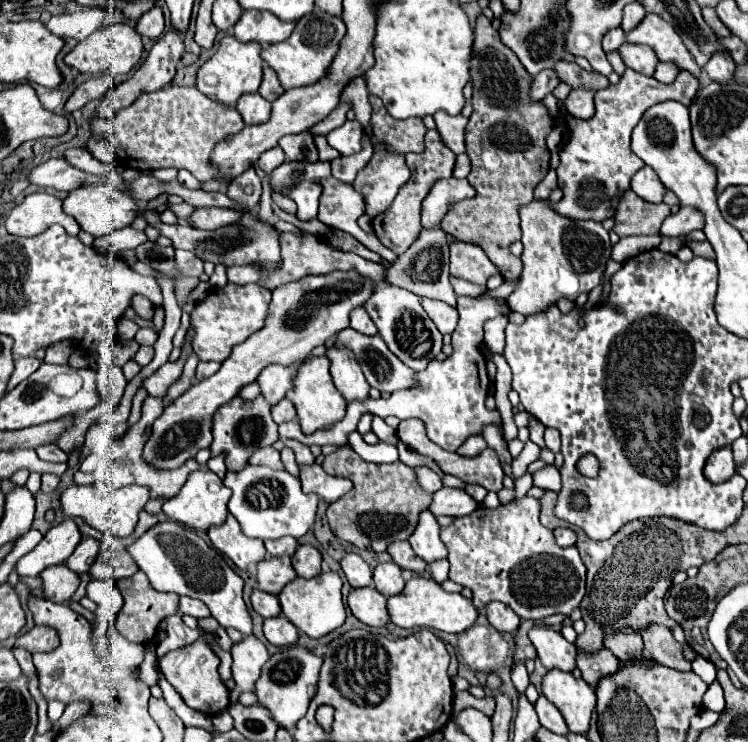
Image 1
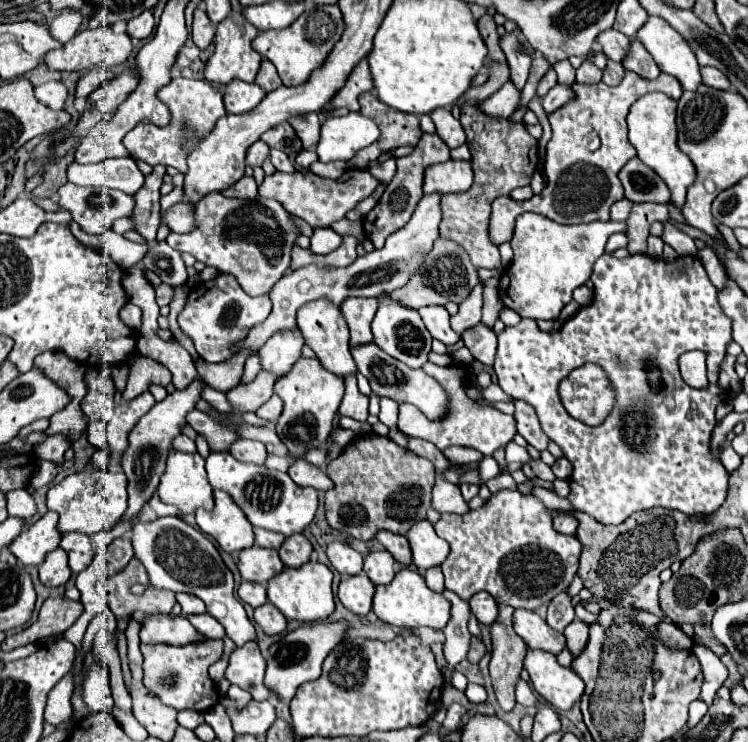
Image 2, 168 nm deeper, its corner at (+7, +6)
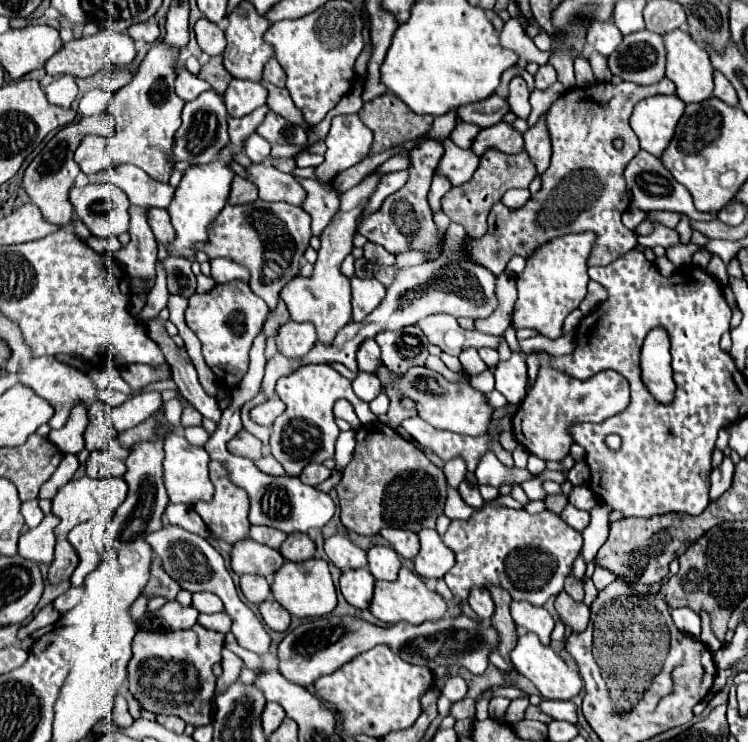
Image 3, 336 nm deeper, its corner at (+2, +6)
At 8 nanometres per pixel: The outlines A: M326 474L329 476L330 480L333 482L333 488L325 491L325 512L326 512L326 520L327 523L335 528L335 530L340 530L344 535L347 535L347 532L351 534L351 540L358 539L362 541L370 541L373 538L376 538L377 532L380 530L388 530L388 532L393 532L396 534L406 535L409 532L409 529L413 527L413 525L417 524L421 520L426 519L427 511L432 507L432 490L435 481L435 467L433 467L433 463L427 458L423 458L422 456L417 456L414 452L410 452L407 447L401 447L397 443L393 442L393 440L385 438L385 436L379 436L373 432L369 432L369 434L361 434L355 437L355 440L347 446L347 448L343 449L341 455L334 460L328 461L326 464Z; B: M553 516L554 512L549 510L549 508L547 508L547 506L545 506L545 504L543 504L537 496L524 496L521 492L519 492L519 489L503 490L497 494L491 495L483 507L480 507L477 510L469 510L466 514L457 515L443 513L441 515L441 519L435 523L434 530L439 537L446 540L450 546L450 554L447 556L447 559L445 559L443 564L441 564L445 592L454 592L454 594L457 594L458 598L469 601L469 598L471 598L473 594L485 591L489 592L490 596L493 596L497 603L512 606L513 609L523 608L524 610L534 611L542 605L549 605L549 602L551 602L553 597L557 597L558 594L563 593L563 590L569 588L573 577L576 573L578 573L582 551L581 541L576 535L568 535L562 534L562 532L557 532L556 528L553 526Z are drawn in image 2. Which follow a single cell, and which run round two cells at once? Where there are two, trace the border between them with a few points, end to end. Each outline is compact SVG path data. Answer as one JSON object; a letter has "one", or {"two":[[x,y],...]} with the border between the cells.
{"A":"one","B":"one"}

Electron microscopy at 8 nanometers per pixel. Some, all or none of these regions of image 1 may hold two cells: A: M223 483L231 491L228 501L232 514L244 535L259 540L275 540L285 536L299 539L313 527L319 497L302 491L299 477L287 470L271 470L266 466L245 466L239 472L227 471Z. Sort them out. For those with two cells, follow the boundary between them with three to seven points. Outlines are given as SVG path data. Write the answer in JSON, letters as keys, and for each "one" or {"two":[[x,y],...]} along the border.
{"A":"one"}

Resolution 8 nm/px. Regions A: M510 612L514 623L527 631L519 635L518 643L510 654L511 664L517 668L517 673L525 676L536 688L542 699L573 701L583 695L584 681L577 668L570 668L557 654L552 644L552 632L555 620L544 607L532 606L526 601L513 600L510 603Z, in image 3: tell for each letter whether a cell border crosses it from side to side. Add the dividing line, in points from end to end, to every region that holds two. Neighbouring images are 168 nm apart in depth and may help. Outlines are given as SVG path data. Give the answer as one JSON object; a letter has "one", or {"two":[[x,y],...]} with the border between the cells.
{"A":{"two":[[527,632],[532,632],[544,645],[552,646]]}}

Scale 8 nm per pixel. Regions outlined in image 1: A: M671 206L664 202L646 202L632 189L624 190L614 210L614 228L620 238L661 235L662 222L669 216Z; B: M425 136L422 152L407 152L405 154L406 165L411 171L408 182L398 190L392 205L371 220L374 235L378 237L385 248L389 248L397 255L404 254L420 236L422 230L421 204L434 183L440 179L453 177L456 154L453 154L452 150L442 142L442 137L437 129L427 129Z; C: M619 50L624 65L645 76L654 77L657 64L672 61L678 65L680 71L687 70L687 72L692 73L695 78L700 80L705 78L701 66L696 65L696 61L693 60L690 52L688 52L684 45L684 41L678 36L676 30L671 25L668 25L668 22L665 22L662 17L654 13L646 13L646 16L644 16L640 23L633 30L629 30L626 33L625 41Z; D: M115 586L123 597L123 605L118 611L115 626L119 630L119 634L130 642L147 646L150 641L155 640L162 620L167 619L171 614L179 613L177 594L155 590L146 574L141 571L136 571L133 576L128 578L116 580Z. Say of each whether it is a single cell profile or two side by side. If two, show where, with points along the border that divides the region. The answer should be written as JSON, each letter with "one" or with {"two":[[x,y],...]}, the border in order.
{"A":"one","B":"one","C":{"two":[[624,41],[648,45],[661,61]]},"D":"one"}

